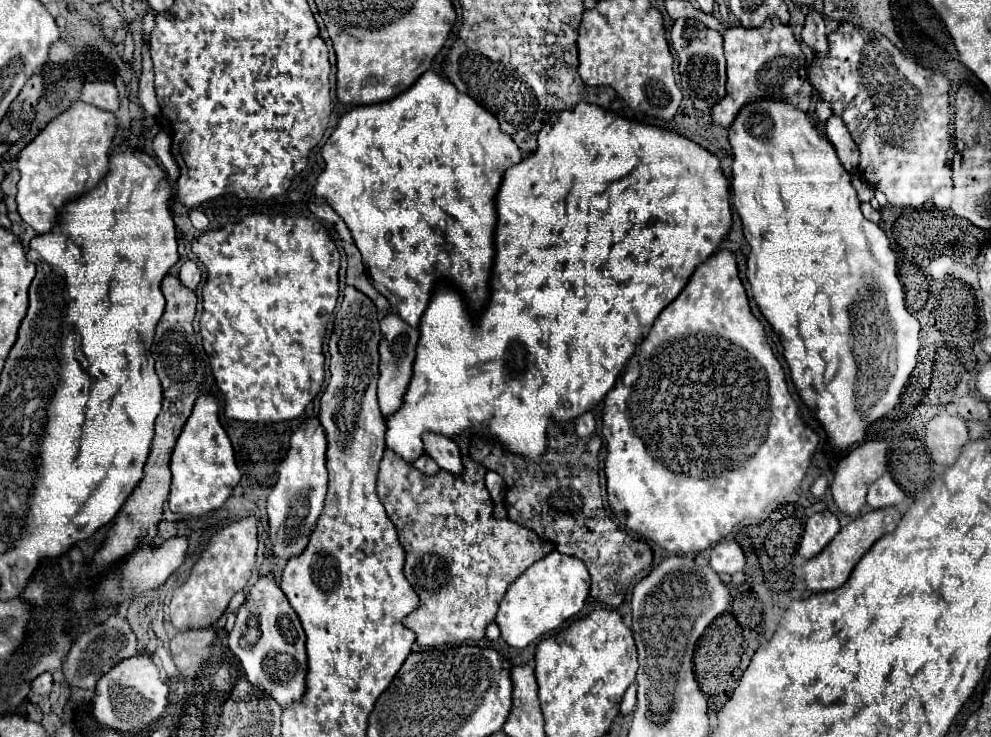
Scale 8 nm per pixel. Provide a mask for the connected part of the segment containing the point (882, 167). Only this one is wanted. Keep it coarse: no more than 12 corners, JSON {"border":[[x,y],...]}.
{"border":[[843,22],[813,86],[871,188],[951,184],[949,78]]}

